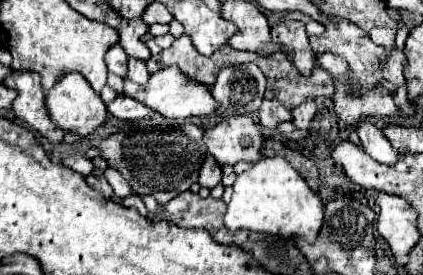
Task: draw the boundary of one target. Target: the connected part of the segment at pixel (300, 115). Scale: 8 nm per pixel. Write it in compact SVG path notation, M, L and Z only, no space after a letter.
M308 98L304 104L300 104L298 108L292 110L292 122L300 130L306 130L314 116L316 116L316 102L312 98Z

